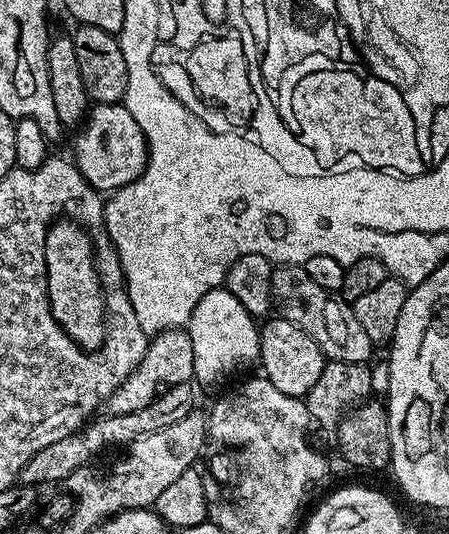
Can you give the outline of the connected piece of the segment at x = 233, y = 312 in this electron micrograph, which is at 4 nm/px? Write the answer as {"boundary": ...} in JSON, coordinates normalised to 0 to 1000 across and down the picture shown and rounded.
{"boundary":[[[501,536],[472,537],[463,549],[454,549],[454,556],[441,558],[419,618],[428,639],[430,715],[443,727],[486,725],[510,710],[528,712],[550,700],[546,695],[563,680],[568,685],[577,678],[577,607],[568,592],[557,590],[552,579],[543,579],[543,571],[535,571],[535,564],[526,564],[526,556],[517,556],[517,549]]]}

